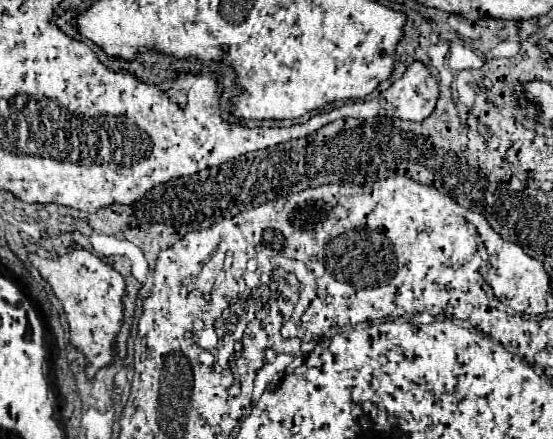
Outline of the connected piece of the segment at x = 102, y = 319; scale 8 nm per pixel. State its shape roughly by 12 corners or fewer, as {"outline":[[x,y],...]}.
{"outline":[[71,244],[29,254],[89,380],[117,360],[123,276]]}

